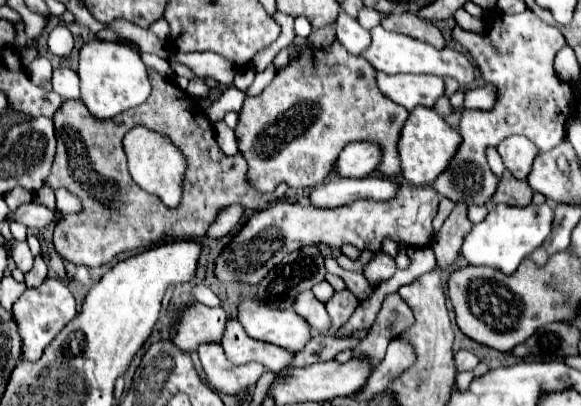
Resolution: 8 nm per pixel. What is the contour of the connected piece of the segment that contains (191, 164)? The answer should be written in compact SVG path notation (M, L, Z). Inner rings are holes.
M148 70L148 78L152 84L150 98L140 108L128 110L114 120L96 120L80 100L64 100L54 116L58 150L48 176L48 186L68 188L82 200L82 212L62 216L54 230L56 252L68 262L102 266L112 262L120 252L148 248L164 238L202 238L220 208L242 204L250 210L262 210L280 200L288 190L284 184L278 192L256 192L256 188L248 184L244 158L240 154L228 158L220 152L212 124L206 114L202 116L200 106L174 82L160 78L156 70ZM134 126L156 128L156 132L170 136L186 156L188 172L184 180L184 200L178 208L166 208L158 196L144 192L132 180L126 168L122 138ZM104 184L112 184L116 190L112 190L110 196L104 196Z

